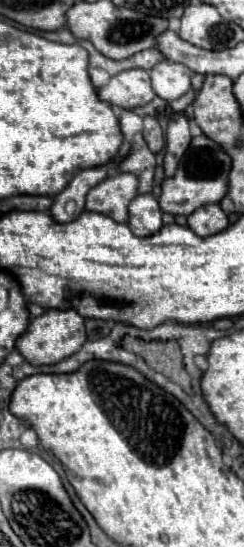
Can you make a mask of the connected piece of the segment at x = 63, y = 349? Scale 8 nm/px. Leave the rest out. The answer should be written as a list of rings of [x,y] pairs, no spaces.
[[[48,309],[40,317],[34,317],[26,333],[16,341],[16,349],[32,365],[54,365],[74,355],[86,341],[84,317],[74,309]]]

